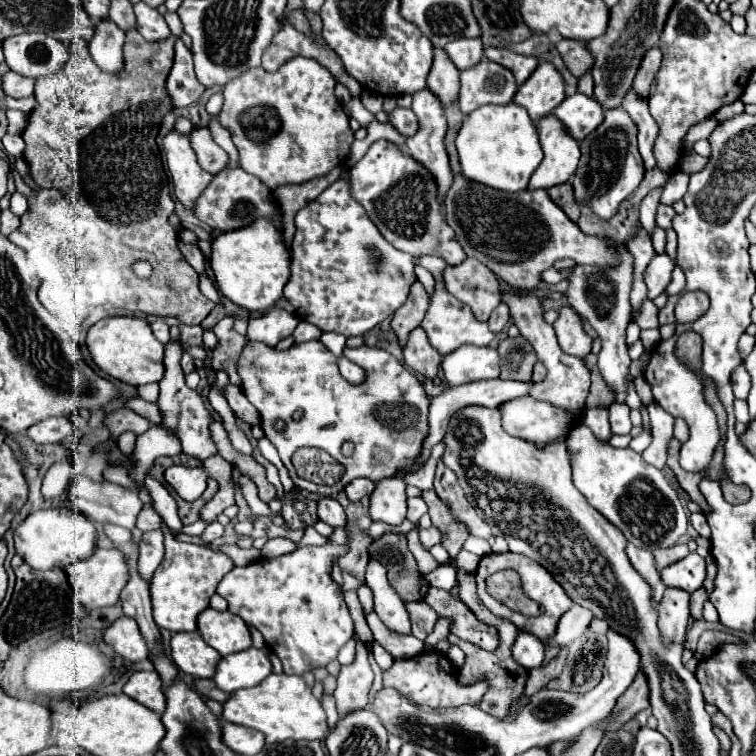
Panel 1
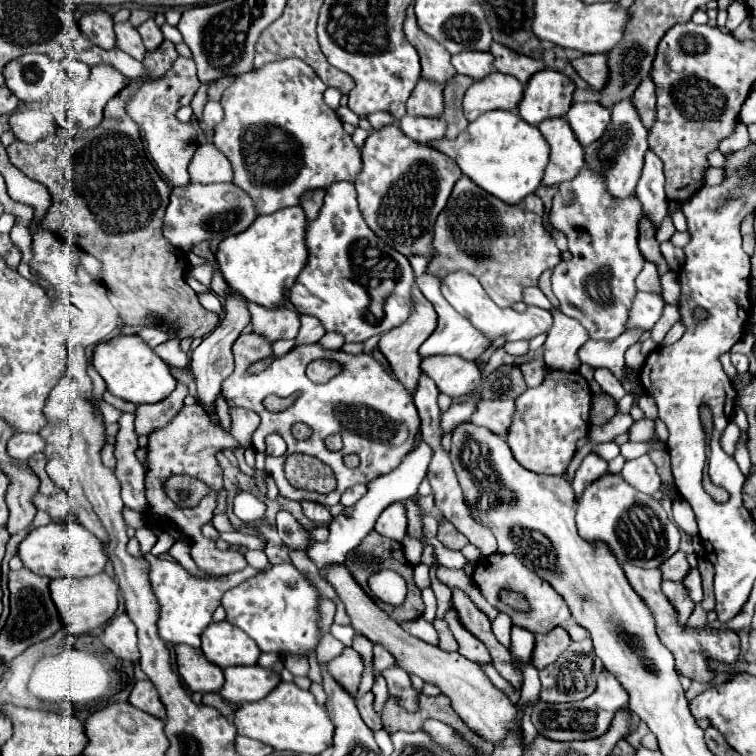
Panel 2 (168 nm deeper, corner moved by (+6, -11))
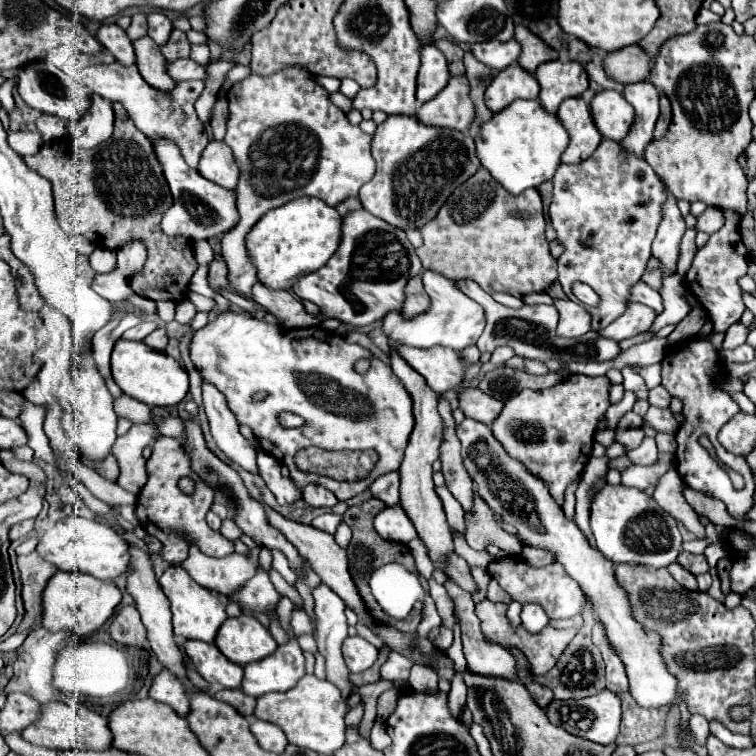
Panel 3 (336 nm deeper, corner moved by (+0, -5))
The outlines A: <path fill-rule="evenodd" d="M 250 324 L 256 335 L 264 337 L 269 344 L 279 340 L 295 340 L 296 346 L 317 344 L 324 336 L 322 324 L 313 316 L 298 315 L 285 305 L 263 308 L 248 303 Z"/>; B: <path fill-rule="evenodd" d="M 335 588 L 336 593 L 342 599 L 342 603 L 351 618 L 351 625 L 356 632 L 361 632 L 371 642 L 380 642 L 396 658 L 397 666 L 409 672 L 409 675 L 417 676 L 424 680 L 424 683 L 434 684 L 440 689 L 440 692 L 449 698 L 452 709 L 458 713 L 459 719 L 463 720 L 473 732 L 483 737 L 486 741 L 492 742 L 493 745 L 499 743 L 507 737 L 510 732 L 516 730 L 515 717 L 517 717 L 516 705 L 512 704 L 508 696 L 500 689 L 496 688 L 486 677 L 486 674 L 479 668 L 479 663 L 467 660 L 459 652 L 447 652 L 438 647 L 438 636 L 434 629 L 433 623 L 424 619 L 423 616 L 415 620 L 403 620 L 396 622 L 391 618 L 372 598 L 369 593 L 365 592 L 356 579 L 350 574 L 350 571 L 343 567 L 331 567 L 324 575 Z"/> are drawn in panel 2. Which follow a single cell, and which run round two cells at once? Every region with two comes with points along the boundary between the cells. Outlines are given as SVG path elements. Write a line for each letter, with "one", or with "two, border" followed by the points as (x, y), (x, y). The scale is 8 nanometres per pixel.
A: two, border (299, 315), (299, 327), (293, 339)
B: two, border (399, 622), (398, 624), (408, 633), (427, 643), (436, 645)

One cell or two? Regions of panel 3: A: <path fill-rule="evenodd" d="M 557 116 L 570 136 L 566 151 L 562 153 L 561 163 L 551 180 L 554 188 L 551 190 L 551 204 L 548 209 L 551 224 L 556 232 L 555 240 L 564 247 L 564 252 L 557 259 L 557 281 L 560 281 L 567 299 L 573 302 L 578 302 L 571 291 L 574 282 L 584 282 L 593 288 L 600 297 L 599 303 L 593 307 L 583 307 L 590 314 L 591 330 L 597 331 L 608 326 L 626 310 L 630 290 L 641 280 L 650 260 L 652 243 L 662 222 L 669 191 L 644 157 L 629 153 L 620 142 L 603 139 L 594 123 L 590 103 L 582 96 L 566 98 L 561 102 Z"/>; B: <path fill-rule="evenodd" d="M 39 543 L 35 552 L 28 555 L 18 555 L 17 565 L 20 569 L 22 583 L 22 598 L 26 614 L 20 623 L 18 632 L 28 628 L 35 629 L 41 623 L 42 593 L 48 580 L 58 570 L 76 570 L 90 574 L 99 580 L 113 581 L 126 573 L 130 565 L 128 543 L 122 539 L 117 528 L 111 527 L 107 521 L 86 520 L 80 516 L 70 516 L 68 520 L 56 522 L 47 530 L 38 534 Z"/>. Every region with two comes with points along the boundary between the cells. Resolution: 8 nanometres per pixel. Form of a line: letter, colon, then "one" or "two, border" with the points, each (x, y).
A: two, border (602, 138), (594, 151), (582, 161), (561, 163)
B: two, border (36, 551), (46, 559), (56, 567)

